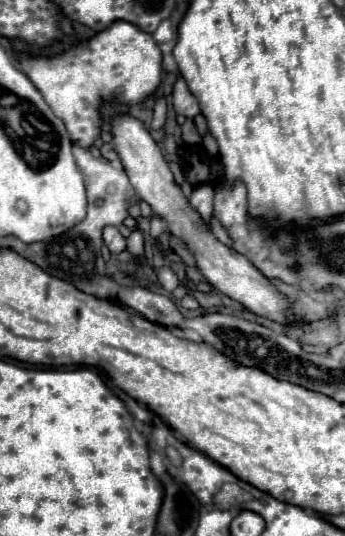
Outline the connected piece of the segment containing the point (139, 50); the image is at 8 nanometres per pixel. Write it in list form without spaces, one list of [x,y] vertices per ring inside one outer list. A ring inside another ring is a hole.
[[[115,21],[109,29],[103,29],[89,41],[71,47],[57,57],[19,57],[21,71],[41,91],[53,113],[63,119],[69,139],[83,149],[91,149],[101,135],[101,105],[115,101],[121,105],[143,103],[155,95],[161,83],[161,51],[155,39],[129,25],[127,21]]]

